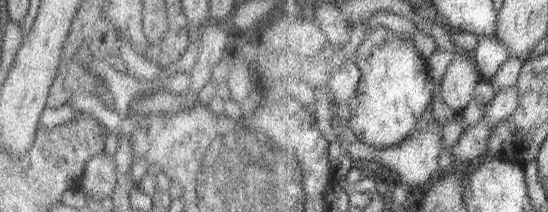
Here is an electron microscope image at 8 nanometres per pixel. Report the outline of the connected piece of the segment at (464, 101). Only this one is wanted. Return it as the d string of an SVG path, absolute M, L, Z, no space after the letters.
M457 51L456 58L448 67L447 73L441 81L442 101L454 113L461 113L474 98L477 84L485 78L480 74L473 56L469 53Z

